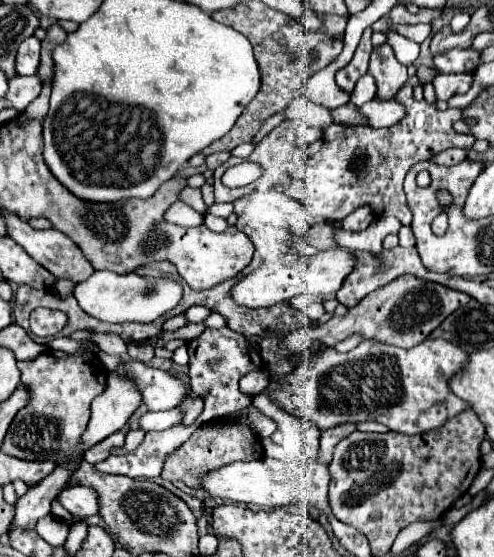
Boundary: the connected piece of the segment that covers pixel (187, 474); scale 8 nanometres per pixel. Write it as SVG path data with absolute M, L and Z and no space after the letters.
M214 419L206 425L200 425L196 433L192 433L190 439L166 459L162 477L172 483L182 481L190 489L200 489L200 481L206 473L212 473L214 469L220 469L234 461L254 461L254 459L262 459L260 439L248 427L228 423L224 419Z

